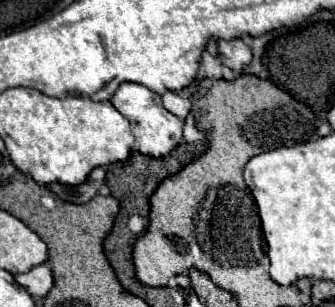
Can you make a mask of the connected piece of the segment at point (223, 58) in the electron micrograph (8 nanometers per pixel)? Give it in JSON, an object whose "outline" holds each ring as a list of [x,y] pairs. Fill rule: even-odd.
{"outline":[[[241,38],[217,40],[217,52],[219,52],[219,62],[231,68],[233,72],[243,72],[243,66],[251,62],[251,48]]]}

